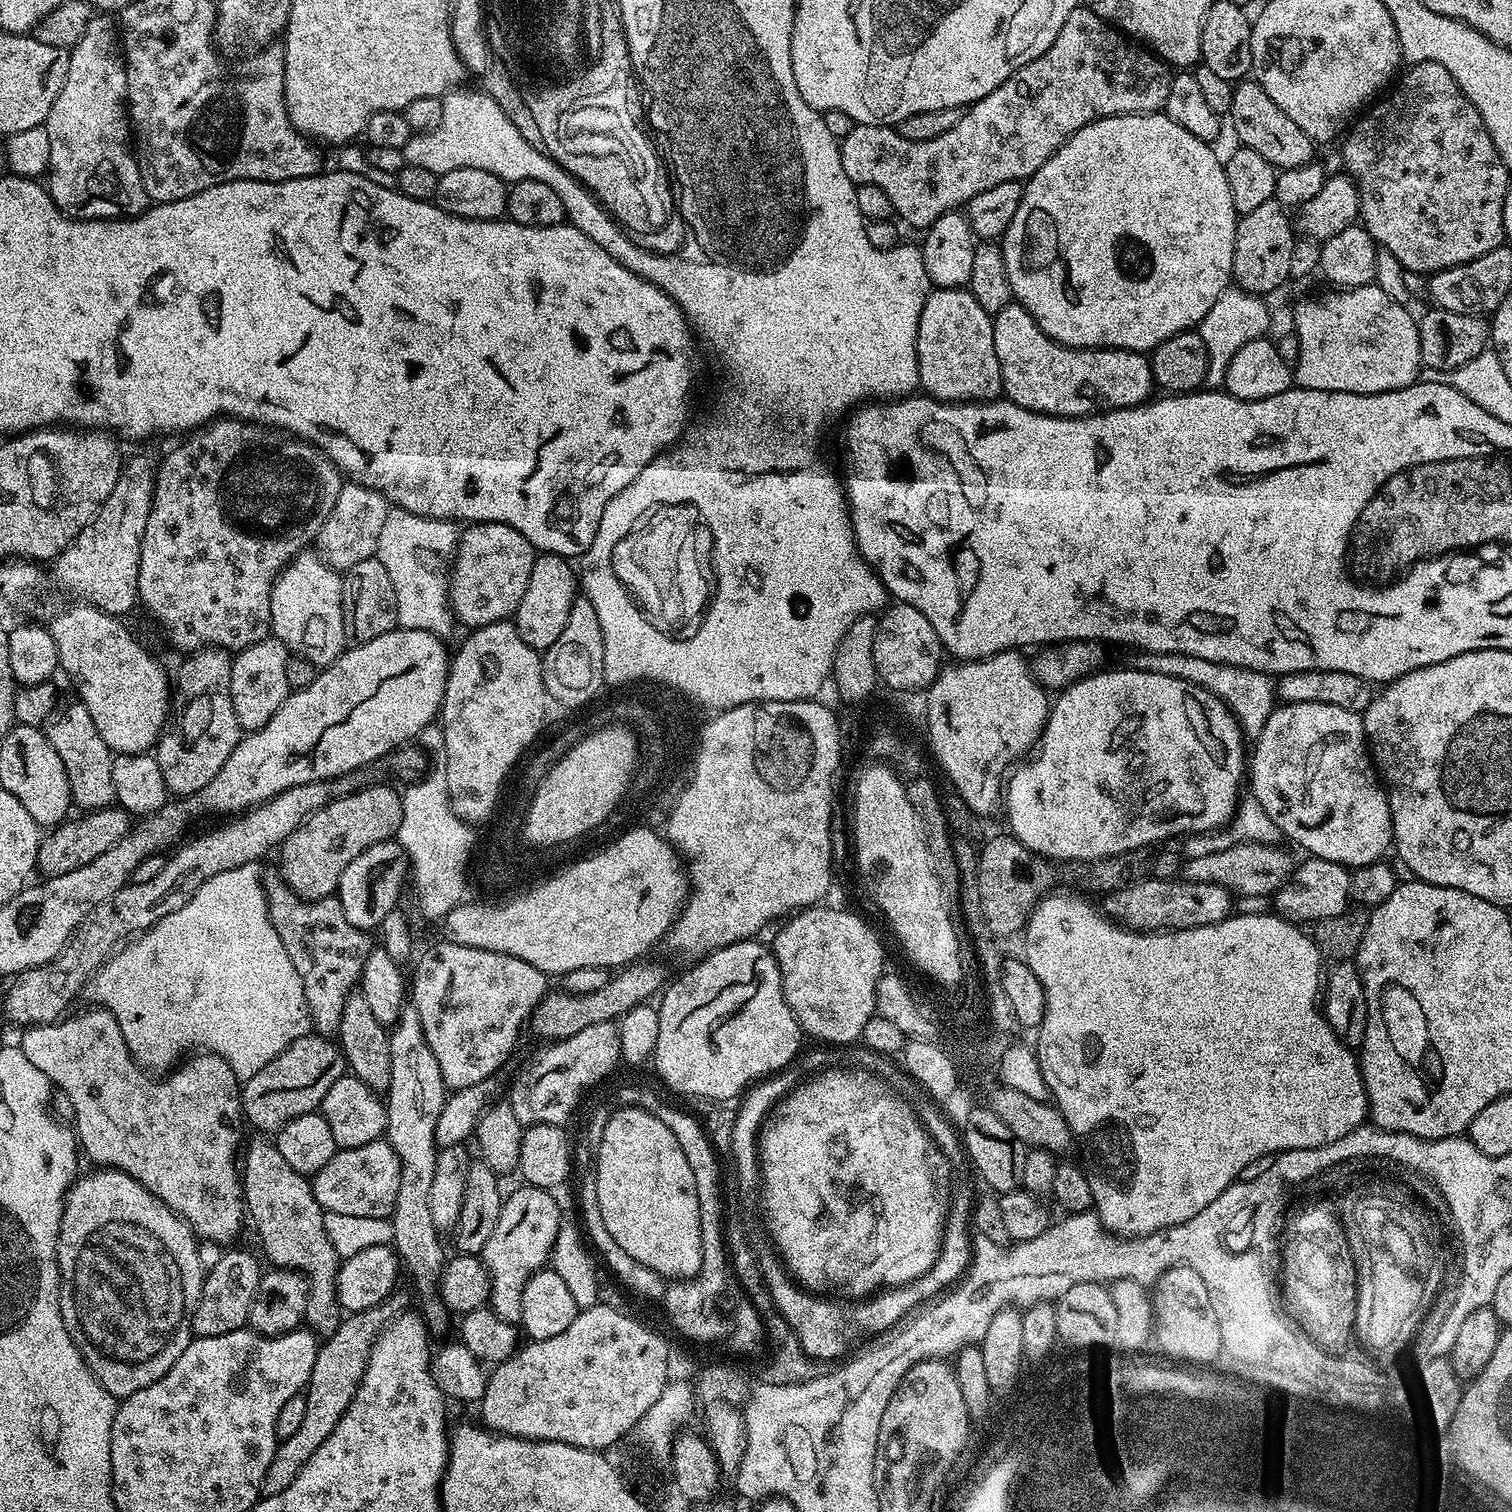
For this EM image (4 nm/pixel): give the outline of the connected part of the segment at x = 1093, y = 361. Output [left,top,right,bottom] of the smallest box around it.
[992,302,1153,416]

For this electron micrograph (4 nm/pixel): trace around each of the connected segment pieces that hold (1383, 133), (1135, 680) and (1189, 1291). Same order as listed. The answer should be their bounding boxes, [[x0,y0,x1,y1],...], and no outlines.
[[1343,61,1510,274],[1002,666,1246,862],[1151,1264,1223,1366]]

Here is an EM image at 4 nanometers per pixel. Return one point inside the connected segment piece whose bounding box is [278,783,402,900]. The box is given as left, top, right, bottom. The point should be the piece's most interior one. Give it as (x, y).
(312, 860)

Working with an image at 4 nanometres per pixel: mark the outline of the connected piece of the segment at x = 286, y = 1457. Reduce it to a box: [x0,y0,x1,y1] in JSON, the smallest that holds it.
[262,1290,408,1496]

